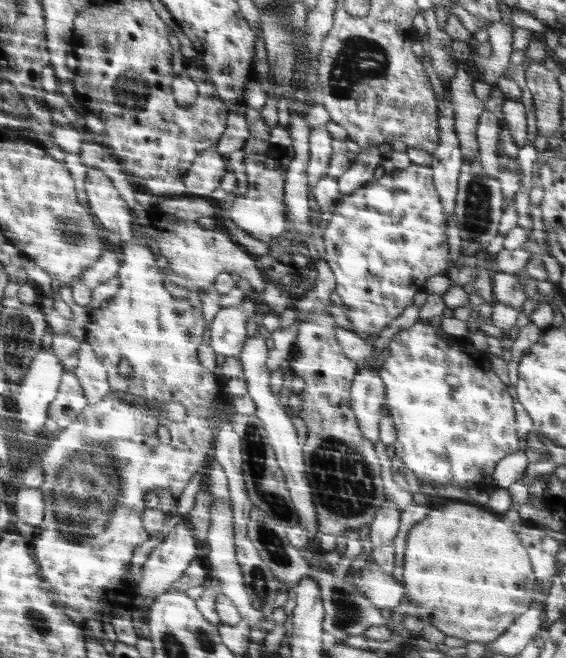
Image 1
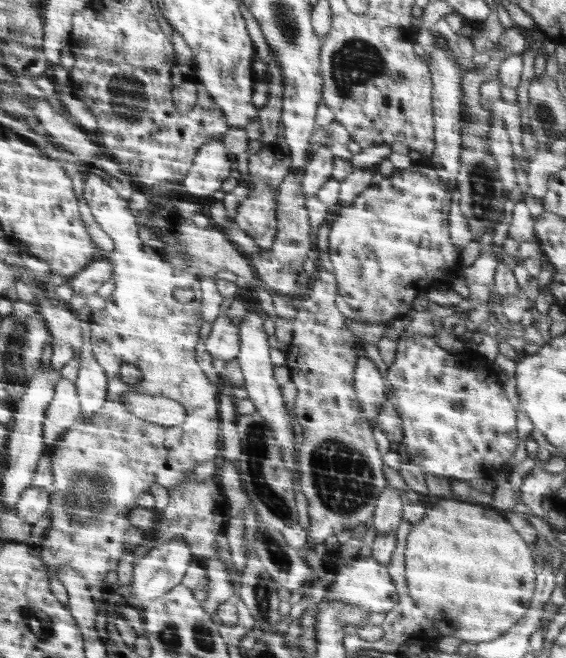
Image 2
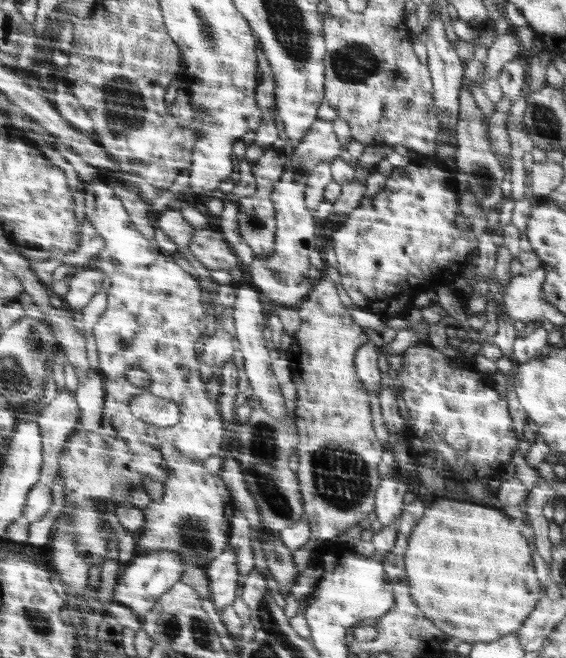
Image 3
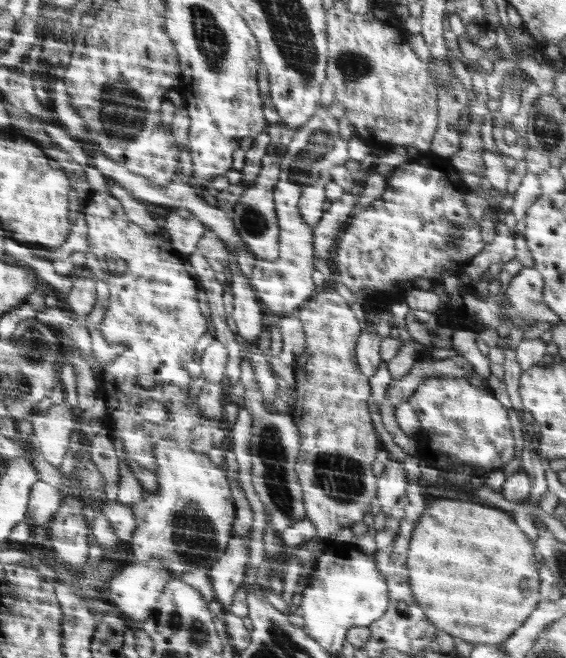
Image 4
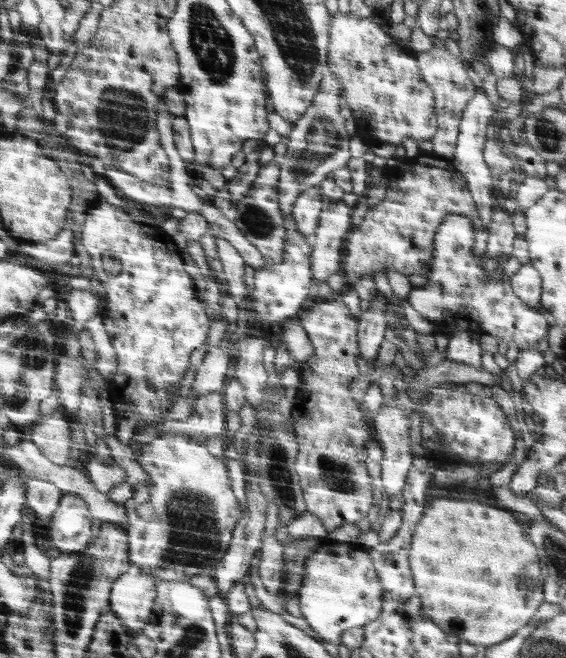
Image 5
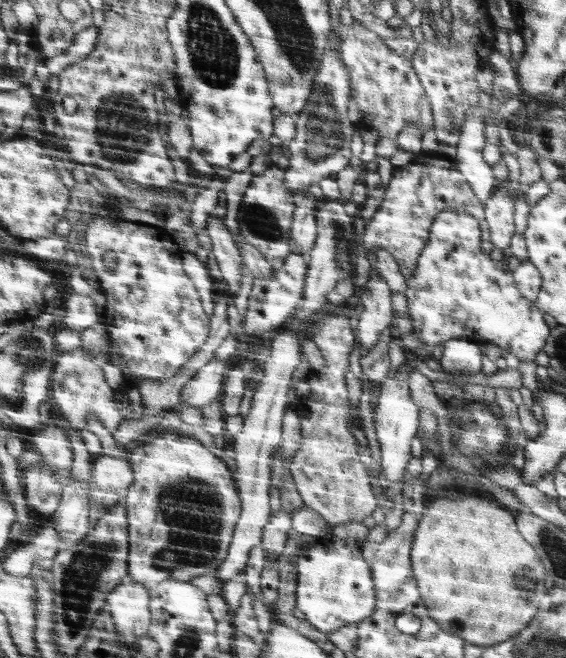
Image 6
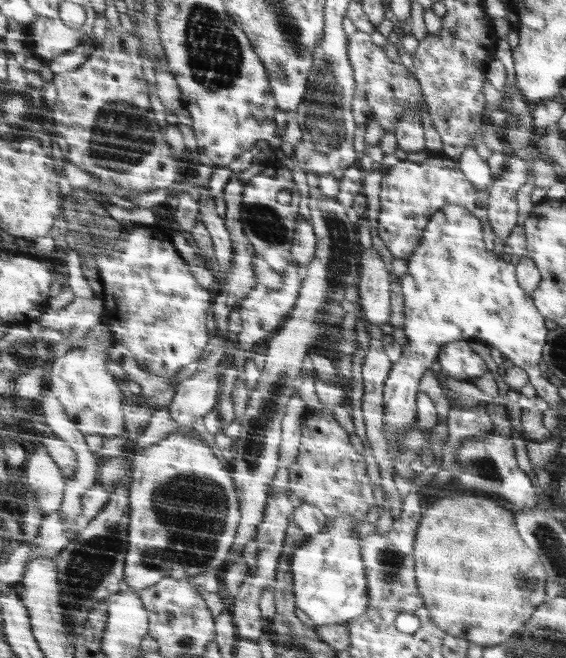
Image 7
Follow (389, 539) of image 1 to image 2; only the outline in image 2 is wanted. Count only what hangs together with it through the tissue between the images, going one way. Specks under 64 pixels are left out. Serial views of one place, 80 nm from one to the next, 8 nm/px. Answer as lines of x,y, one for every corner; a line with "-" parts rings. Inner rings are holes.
390,485
382,490
380,498
377,500
377,514
371,521
377,535
388,534
398,528
402,521
405,505
398,488

